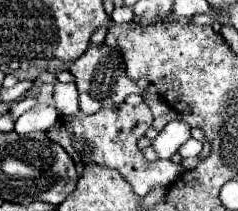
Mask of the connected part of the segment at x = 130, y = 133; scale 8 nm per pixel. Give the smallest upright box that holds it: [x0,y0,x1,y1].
[46,102,183,194]

